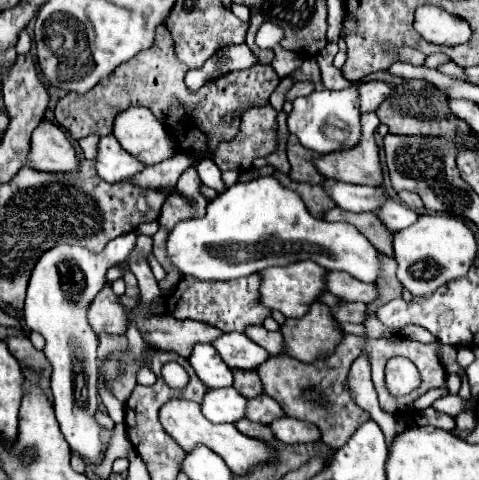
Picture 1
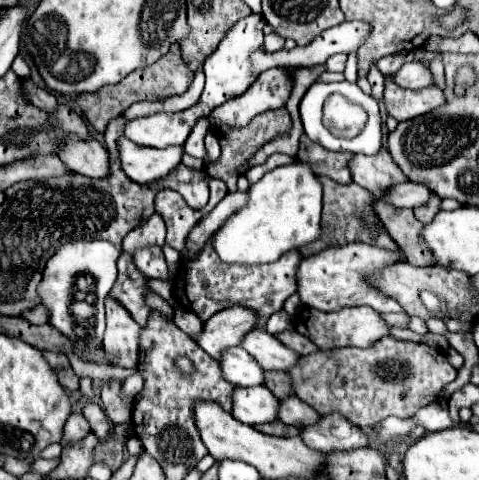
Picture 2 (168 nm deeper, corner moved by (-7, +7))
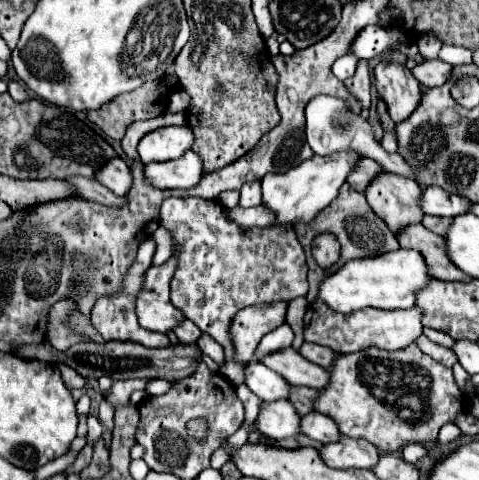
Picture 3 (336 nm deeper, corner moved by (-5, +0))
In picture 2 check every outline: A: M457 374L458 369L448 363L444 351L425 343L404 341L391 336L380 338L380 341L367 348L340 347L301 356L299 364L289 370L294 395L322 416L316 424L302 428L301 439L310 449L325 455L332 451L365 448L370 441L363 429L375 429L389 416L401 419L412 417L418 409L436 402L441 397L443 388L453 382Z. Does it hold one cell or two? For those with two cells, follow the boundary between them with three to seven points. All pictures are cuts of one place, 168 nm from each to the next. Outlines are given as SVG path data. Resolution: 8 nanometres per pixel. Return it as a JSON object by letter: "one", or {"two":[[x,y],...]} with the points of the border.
{"A":{"two":[[322,416],[330,412],[338,412],[362,430]]}}

